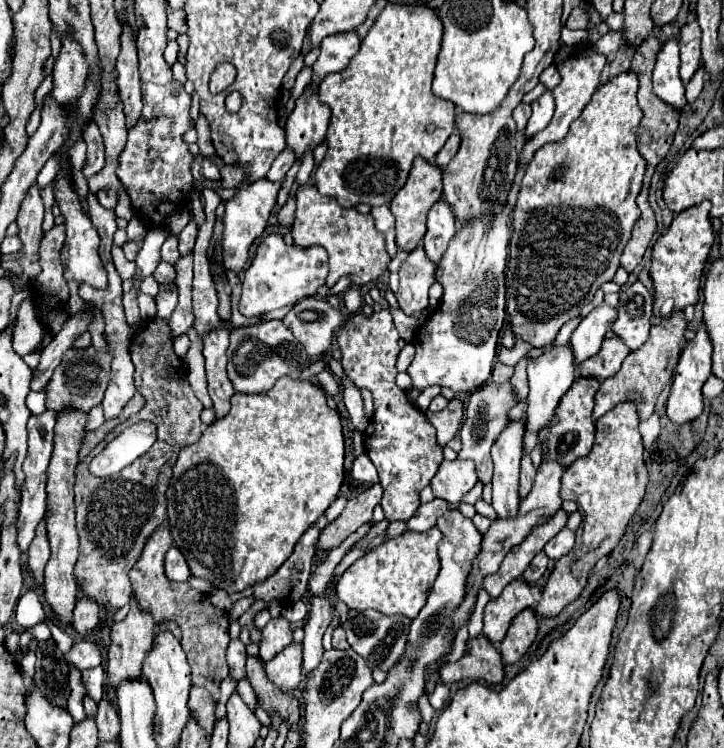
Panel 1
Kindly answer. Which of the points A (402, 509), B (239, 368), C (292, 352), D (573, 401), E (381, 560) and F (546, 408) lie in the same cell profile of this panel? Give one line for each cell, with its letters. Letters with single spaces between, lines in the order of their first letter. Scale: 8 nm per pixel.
A
B C
D
E
F

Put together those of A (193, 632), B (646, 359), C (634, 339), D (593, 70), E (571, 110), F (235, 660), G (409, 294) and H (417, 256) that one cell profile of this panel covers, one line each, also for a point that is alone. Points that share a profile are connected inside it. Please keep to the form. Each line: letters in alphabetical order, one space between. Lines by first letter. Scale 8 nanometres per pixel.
A
B
C
D E
F
G H

